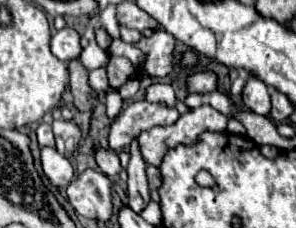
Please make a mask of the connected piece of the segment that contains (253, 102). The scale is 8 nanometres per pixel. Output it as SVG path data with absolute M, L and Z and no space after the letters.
M250 77L246 81L246 85L244 85L242 101L244 101L244 105L250 111L268 117L268 111L270 111L270 93L268 93L268 87L264 85L264 81L260 81L256 77Z

